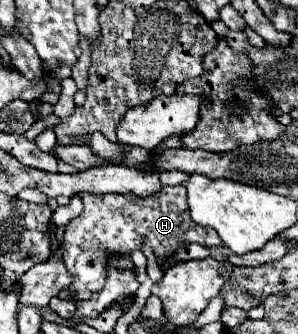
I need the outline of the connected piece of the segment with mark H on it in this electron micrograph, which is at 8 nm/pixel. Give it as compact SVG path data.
M183 185L163 187L159 195L151 195L147 199L137 195L119 195L119 193L105 193L105 195L91 195L83 193L83 213L73 219L65 227L65 235L61 241L63 263L73 275L71 285L59 293L59 299L75 293L77 301L91 297L91 293L99 291L107 277L107 255L115 251L115 255L131 255L133 249L139 249L141 243L147 243L157 261L167 261L183 243L199 243L203 247L219 247L223 245L219 235L209 227L199 227L187 207L187 191Z

